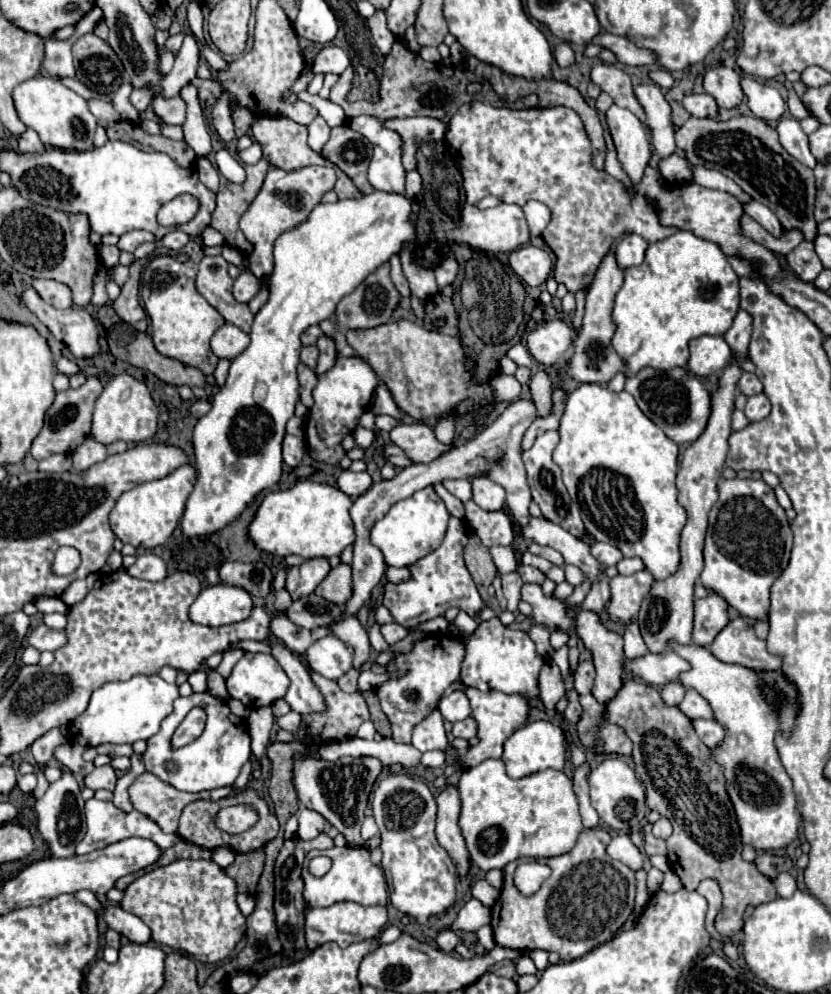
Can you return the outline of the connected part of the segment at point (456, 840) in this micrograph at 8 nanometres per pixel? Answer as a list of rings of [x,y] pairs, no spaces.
[[[448,784],[436,798],[438,802],[438,822],[436,822],[436,838],[440,842],[440,846],[446,848],[446,852],[450,854],[450,858],[456,864],[458,876],[464,878],[470,870],[470,852],[466,848],[462,830],[458,826],[458,818],[460,818],[460,796],[456,786]]]

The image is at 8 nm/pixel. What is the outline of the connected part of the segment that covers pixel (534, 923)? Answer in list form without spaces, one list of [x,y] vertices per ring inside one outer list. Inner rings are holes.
[[[588,828],[580,834],[578,844],[570,852],[542,860],[546,866],[550,866],[552,874],[534,896],[522,896],[516,890],[512,874],[520,860],[510,862],[504,868],[498,922],[496,904],[492,908],[490,926],[496,944],[524,952],[542,948],[546,952],[558,952],[564,962],[570,962],[608,942],[632,914],[636,892],[634,872],[626,864],[608,858],[608,842],[610,834],[604,828]]]

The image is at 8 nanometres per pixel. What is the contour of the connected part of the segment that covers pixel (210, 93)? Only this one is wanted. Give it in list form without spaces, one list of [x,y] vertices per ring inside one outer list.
[[[194,78],[192,84],[198,88],[198,98],[200,98],[200,106],[202,108],[210,108],[214,104],[214,100],[218,98],[218,94],[222,92],[222,88],[216,84],[216,80]]]

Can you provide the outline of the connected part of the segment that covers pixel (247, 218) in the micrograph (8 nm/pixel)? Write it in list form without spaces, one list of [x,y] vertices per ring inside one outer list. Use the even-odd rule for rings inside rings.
[[[306,166],[292,172],[270,168],[256,200],[240,218],[240,230],[254,246],[254,252],[250,254],[250,270],[254,272],[256,278],[268,278],[268,274],[272,274],[272,242],[284,230],[290,230],[292,226],[304,222],[304,218],[320,202],[322,194],[332,190],[334,184],[336,184],[336,174],[330,166]]]

